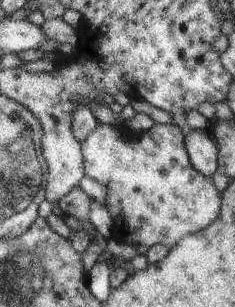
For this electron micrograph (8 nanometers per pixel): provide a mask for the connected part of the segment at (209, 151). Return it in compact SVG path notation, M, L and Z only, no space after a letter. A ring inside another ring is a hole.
M196 129L186 132L186 147L192 165L206 177L219 168L218 144L208 130Z

